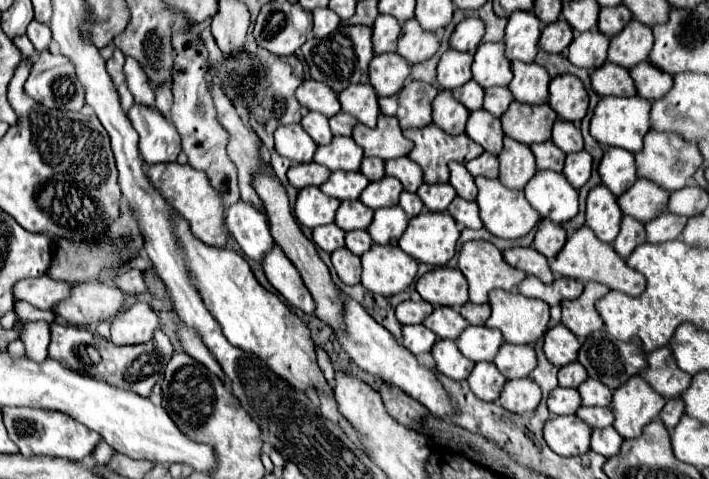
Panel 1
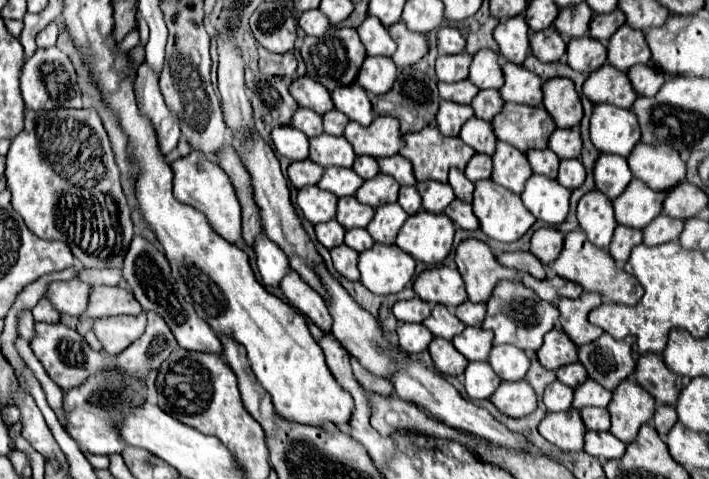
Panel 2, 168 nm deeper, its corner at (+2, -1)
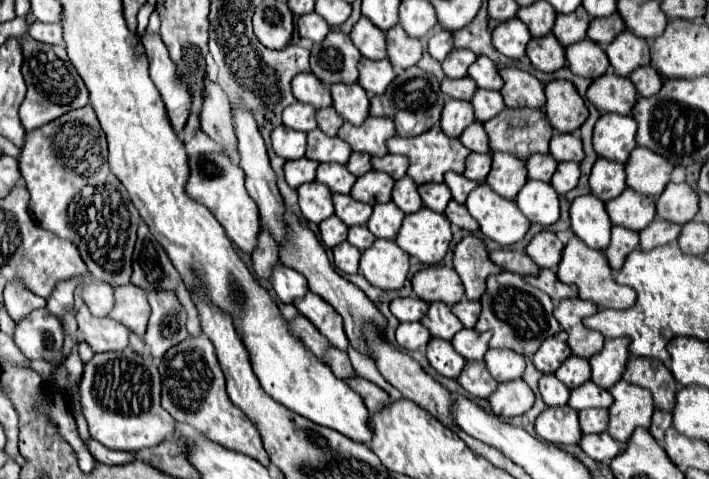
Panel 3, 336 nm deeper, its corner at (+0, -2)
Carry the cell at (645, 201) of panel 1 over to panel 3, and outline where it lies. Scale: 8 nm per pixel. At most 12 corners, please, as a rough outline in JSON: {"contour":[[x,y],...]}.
{"contour":[[626,189],[606,203],[612,225],[642,231],[656,217],[654,197]]}

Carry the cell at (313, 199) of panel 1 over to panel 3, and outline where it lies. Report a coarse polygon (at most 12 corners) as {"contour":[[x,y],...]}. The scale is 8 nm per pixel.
{"contour":[[318,181],[298,187],[304,219],[322,223],[334,213],[332,193]]}

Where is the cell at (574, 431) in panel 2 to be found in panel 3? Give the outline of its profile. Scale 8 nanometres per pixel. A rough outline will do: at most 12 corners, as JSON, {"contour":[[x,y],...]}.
{"contour":[[548,407],[536,433],[554,445],[580,443],[578,411]]}

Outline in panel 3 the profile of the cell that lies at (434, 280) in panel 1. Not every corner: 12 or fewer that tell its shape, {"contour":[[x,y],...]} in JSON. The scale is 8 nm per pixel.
{"contour":[[444,265],[412,277],[414,293],[452,307],[464,297],[458,273]]}

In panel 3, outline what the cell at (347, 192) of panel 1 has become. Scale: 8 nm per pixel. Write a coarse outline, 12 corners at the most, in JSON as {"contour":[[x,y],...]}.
{"contour":[[322,163],[316,181],[332,193],[350,193],[356,177],[346,165]]}

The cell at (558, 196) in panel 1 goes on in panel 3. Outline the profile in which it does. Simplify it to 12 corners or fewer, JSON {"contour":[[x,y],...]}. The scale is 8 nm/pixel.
{"contour":[[530,179],[516,205],[544,227],[560,219],[560,197],[552,185]]}

